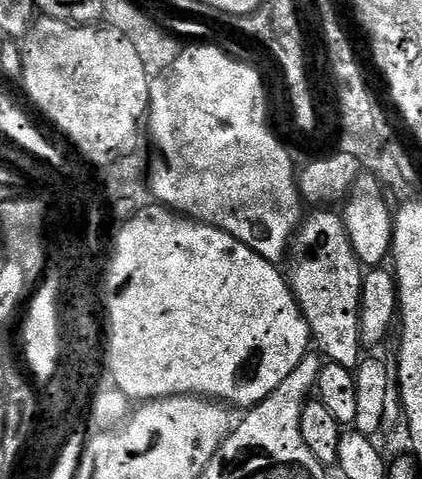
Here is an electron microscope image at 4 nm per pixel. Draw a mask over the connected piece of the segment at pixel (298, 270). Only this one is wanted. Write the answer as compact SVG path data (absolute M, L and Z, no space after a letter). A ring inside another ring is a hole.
M335 209L312 211L315 212L308 219L306 216L300 222L299 230L289 244L285 275L322 358L355 369L365 351L363 328L359 325L365 268L349 241L342 214Z

